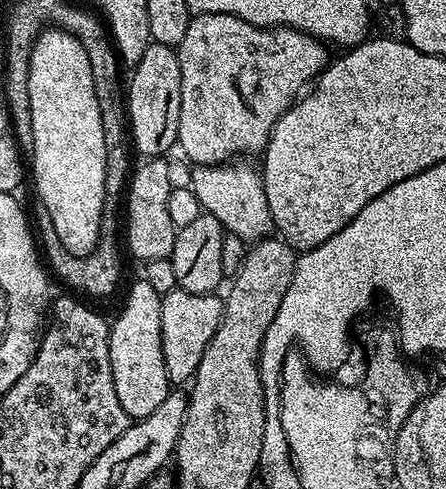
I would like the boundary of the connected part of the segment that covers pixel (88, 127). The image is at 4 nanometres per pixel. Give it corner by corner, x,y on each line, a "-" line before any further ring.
50,29
35,38
30,50
30,64
28,65
28,97
32,105
32,121
28,125
30,139
34,142
34,185
38,189
38,197
42,201
41,208
48,213
52,221
56,235
60,237
60,243
74,255
89,255
98,246
98,240
104,234
102,228
102,214
106,211
108,200
106,197
106,146
104,145
103,125
100,121
100,107
96,101
96,89
92,81
92,67
88,65
88,55
84,53
84,45
76,41
67,31

